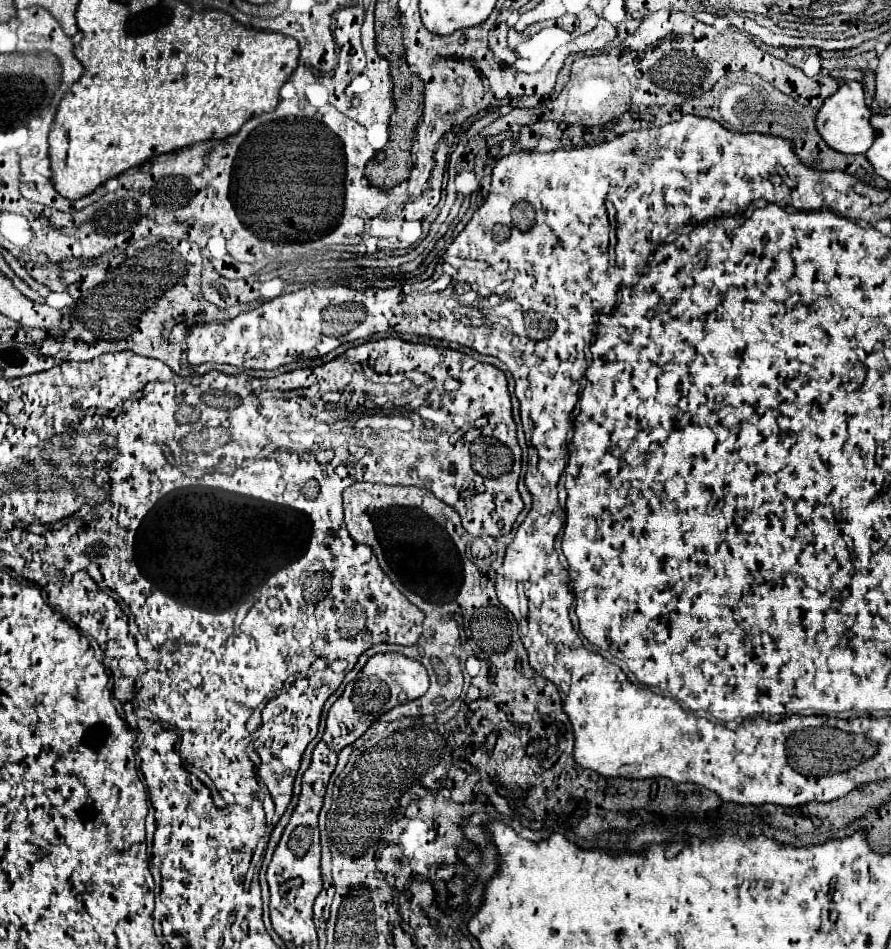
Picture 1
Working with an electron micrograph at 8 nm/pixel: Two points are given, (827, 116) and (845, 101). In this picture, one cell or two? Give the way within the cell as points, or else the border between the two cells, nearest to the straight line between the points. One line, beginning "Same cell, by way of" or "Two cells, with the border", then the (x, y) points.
Same cell, by way of (837, 112)

